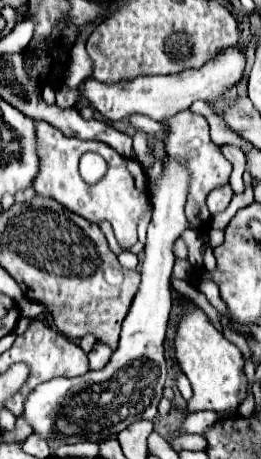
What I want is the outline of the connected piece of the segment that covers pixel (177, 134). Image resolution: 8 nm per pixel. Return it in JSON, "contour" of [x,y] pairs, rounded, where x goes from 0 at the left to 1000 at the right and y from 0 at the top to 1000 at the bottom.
{"contour":[[[713,240],[697,248],[674,248],[667,257],[644,257],[628,270],[644,270],[644,279],[651,279],[644,301],[628,301],[636,336],[682,344],[736,375],[728,423],[720,423],[720,440],[713,440],[713,475],[728,484],[728,497],[743,505],[759,505],[766,514],[782,514],[782,505],[797,501],[797,488],[805,488],[805,462],[789,453],[789,427],[805,423],[805,414],[858,405],[874,397],[881,375],[889,375],[889,357],[851,340],[843,318],[828,318],[805,305],[805,279],[797,279],[797,266],[782,253],[751,253],[728,240]]]}

